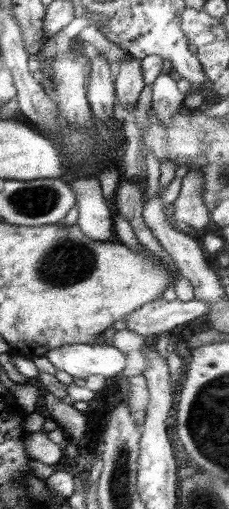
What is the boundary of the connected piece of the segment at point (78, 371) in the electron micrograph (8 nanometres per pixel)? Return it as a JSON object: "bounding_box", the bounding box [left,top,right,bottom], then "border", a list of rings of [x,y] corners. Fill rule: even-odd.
{"bounding_box":[46,344,127,379],"border":[[[108,344],[63,345],[50,350],[46,357],[56,369],[83,379],[91,374],[117,376],[127,364],[127,355]]]}

